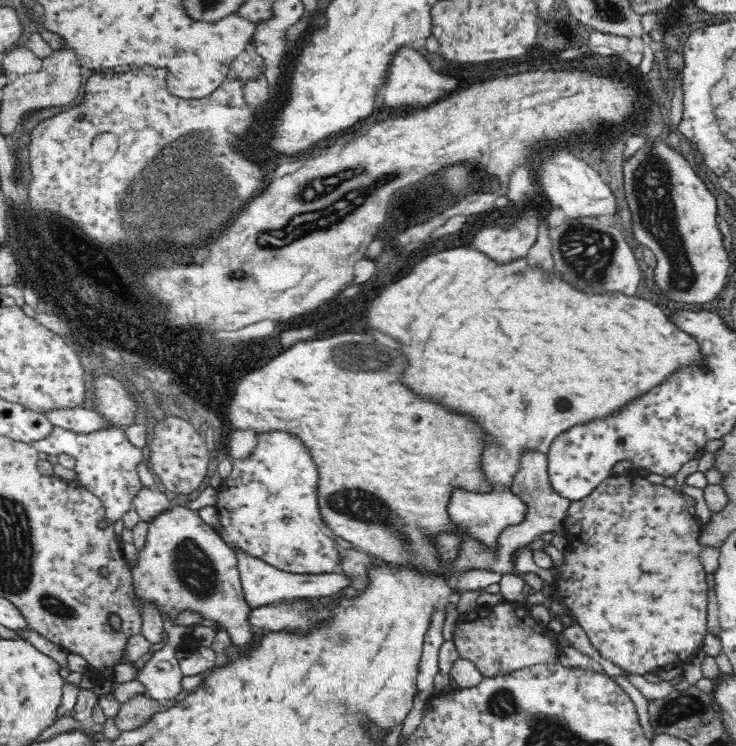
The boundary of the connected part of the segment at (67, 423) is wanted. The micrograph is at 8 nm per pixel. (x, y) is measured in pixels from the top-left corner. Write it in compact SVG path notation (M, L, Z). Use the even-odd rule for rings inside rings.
M76 408L76 412L48 412L46 417L52 425L74 433L91 433L109 426L104 416L85 408Z

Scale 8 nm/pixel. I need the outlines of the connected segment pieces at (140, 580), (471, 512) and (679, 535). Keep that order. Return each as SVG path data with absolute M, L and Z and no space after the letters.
M176 506L158 514L148 523L146 544L137 550L137 565L132 567L136 599L140 609L144 601L156 603L160 614L164 613L172 620L181 610L192 610L204 615L204 618L221 624L230 636L231 644L238 648L248 648L258 642L259 632L252 626L250 618L252 607L244 597L243 583L240 580L237 556L197 510Z
M456 492L456 500L452 500L452 520L456 520L460 528L476 532L485 545L494 544L501 533L500 528L504 528L504 524L516 524L520 516L524 516L524 506L514 496L508 496L508 492L492 492L492 496L468 496L468 492Z
M627 473L624 476L610 476L603 480L594 491L582 500L571 501L567 520L563 525L563 536L568 540L567 549L563 553L564 561L555 571L554 585L558 598L568 606L570 614L574 614L577 623L585 630L593 646L600 654L610 662L620 666L632 675L644 675L647 672L654 673L667 664L682 666L703 645L707 634L707 602L708 587L706 586L706 574L700 560L702 547L698 540L702 523L696 515L690 514L688 505L680 492L666 487L654 485L637 473Z

